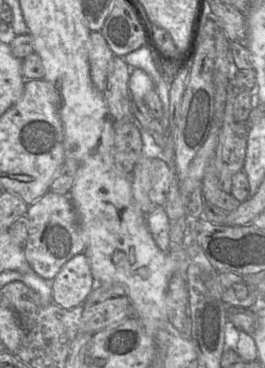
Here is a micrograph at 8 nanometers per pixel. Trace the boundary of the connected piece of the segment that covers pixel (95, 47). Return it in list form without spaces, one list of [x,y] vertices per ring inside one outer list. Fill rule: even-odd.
[[[100,31],[91,32],[88,49],[90,77],[95,88],[102,93],[114,56]]]

